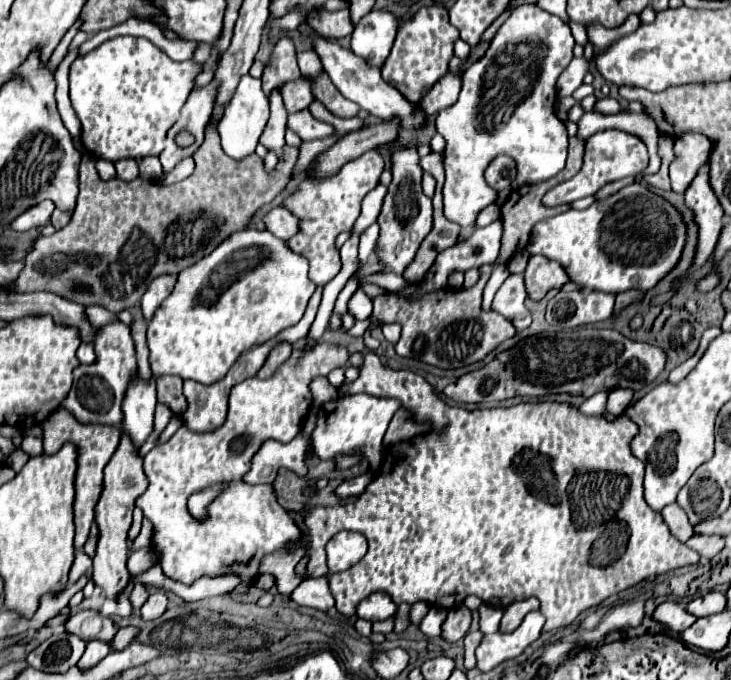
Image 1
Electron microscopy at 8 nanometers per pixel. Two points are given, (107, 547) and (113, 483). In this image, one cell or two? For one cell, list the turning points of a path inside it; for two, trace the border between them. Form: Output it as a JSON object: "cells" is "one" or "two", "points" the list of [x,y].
{"cells":"one","points":[[110,517]]}

